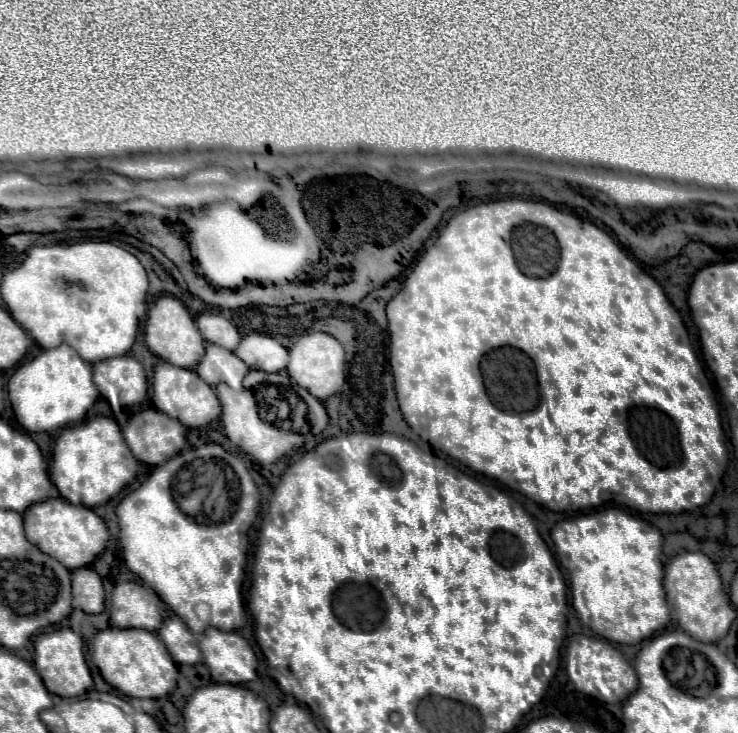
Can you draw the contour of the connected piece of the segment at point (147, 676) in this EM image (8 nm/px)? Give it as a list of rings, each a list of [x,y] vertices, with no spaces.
[[[100,630],[92,644],[92,662],[110,686],[130,698],[162,698],[176,688],[178,666],[170,658],[164,642],[148,630]]]

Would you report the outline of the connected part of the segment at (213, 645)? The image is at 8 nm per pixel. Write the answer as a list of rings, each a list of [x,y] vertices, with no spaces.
[[[208,628],[200,638],[200,650],[214,682],[246,684],[256,680],[256,654],[238,632]]]

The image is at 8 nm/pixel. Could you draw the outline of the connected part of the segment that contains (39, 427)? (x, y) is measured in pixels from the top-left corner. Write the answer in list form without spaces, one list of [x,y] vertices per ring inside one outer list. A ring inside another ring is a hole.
[[[62,344],[44,350],[34,360],[22,364],[8,382],[8,398],[18,424],[28,432],[54,432],[68,424],[80,422],[96,402],[98,390],[92,382],[92,366],[84,362],[74,348]]]

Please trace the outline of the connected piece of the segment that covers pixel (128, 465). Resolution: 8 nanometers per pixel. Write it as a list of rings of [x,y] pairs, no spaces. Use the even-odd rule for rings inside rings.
[[[98,416],[88,422],[63,429],[54,444],[50,478],[64,500],[88,508],[96,508],[114,498],[138,472],[138,460],[132,458],[124,444],[122,432],[112,418]]]

